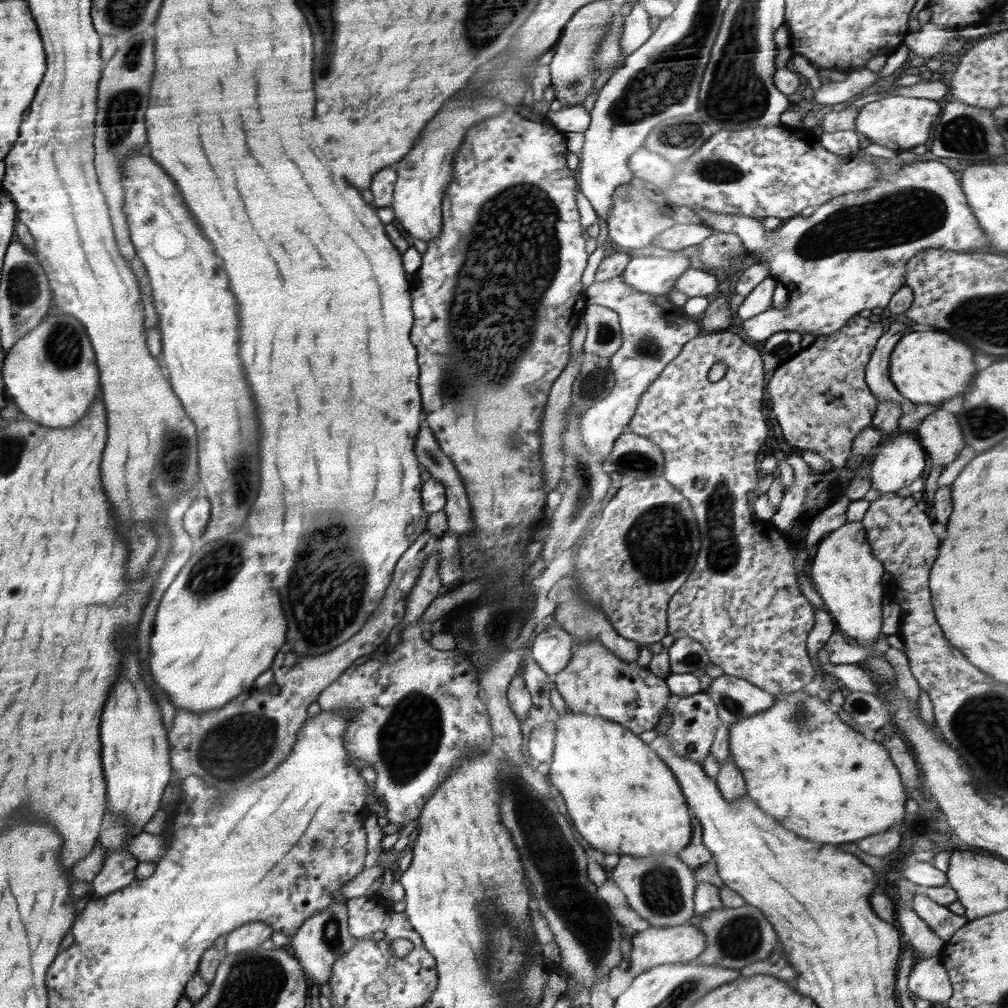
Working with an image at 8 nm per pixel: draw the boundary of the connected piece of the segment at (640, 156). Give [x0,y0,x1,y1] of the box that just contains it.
[627,148,676,190]

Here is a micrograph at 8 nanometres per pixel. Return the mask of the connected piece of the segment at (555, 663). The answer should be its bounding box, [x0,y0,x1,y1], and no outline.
[532,625,576,676]

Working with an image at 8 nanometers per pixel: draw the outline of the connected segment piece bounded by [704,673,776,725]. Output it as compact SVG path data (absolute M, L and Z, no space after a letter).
M726 673L713 678L710 686L704 692L718 707L717 713L721 722L729 725L736 724L748 716L754 716L758 712L764 712L764 710L772 708L772 704L776 702L776 697L773 694L758 688L755 684L750 684L748 680L736 678L736 676Z

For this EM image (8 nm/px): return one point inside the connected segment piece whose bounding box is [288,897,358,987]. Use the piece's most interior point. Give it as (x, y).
(323, 938)

